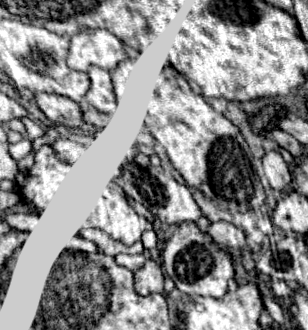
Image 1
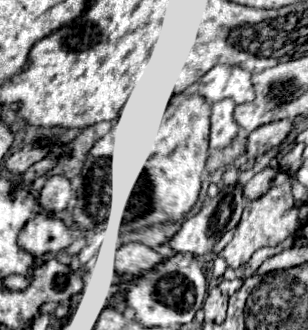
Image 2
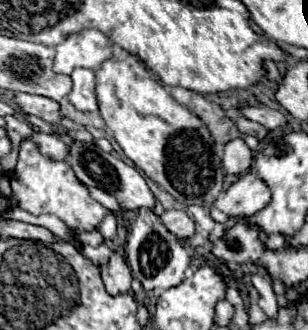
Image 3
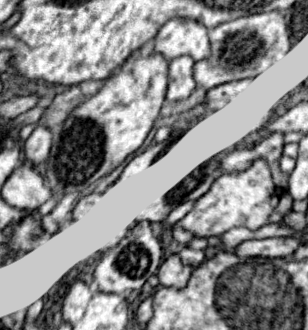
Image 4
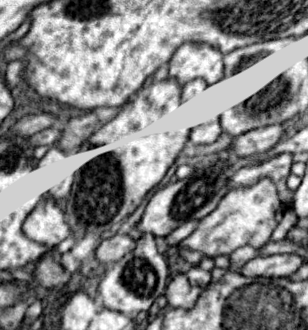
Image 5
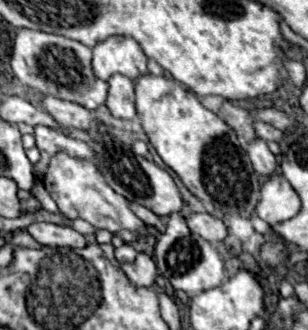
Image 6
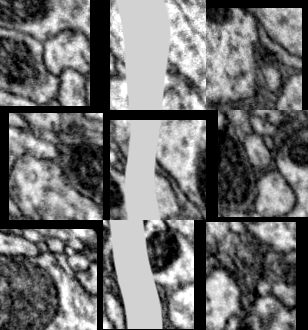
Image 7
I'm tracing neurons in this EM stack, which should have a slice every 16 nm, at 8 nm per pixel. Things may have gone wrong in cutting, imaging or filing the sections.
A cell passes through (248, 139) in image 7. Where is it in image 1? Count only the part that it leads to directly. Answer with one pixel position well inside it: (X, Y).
(276, 168)

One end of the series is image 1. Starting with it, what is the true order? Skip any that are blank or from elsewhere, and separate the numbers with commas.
1, 2, 3, 4, 5, 6, 7

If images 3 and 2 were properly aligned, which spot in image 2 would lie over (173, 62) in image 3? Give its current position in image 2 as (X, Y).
(106, 101)

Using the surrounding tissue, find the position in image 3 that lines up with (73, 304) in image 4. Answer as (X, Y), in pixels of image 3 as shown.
(213, 286)

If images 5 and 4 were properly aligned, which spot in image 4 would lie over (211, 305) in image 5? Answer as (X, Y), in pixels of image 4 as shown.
(203, 283)

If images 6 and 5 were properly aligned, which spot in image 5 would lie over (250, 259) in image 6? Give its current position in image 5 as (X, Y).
(73, 279)

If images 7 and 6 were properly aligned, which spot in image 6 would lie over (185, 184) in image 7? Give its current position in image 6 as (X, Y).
(188, 178)

